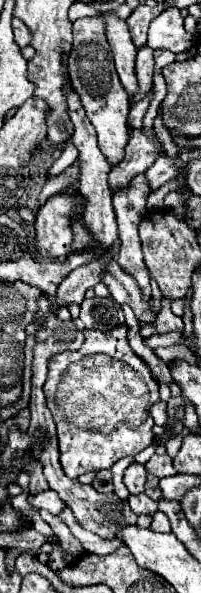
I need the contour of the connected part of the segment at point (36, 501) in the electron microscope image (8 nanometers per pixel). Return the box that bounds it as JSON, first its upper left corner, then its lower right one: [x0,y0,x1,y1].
[28,490,64,514]

